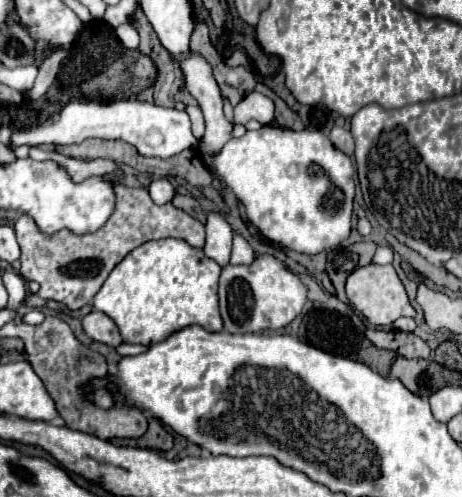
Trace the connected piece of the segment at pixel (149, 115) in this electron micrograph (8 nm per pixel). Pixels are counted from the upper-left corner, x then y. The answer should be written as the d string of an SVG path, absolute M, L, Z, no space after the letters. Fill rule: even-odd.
M120 100L116 104L80 104L68 102L62 112L34 130L14 132L10 138L10 148L18 146L40 146L40 144L54 144L54 146L70 146L80 144L88 138L104 138L104 140L122 140L132 146L142 156L158 156L170 158L180 154L182 150L196 148L199 140L192 134L190 118L186 112L176 108L162 108L156 104L148 104L144 100Z

